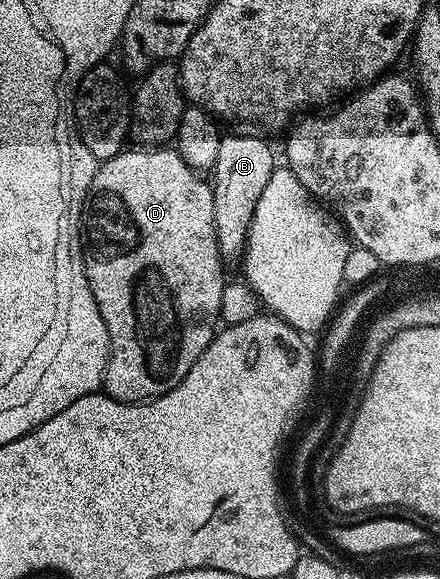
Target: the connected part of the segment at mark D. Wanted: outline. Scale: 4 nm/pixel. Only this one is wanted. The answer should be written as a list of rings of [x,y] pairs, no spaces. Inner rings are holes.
[[[137,145],[134,151],[129,150],[122,149],[115,157],[104,160],[98,166],[85,200],[79,234],[81,236],[81,259],[85,263],[85,276],[91,293],[95,297],[95,305],[103,317],[103,325],[107,325],[109,334],[109,360],[105,366],[104,394],[124,403],[146,403],[148,399],[158,399],[163,393],[175,389],[175,385],[179,385],[179,381],[187,377],[191,365],[199,361],[203,349],[207,349],[207,345],[213,340],[221,318],[220,301],[223,298],[227,276],[225,276],[226,264],[219,253],[215,233],[215,201],[210,180],[206,176],[204,179],[201,176],[204,174],[198,168],[187,165],[187,161],[183,161],[181,154],[172,146]]]

